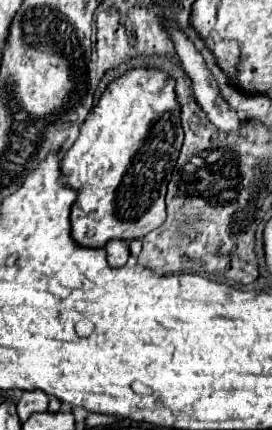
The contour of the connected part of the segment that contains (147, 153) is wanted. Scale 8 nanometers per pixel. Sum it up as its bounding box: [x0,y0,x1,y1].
[62,68,184,248]

